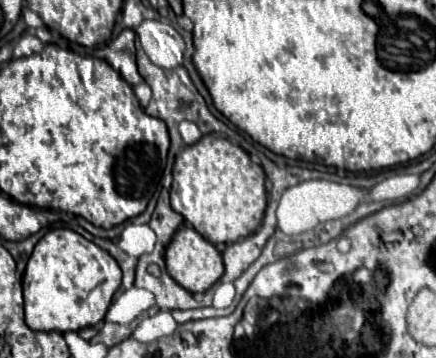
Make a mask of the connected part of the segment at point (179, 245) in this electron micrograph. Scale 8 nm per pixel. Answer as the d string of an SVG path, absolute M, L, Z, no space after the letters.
M181 225L179 231L173 235L173 239L165 251L165 261L167 261L169 275L183 289L187 289L191 293L205 293L225 273L221 253L207 239L203 239L199 233L195 233L195 229L191 229L191 225Z

